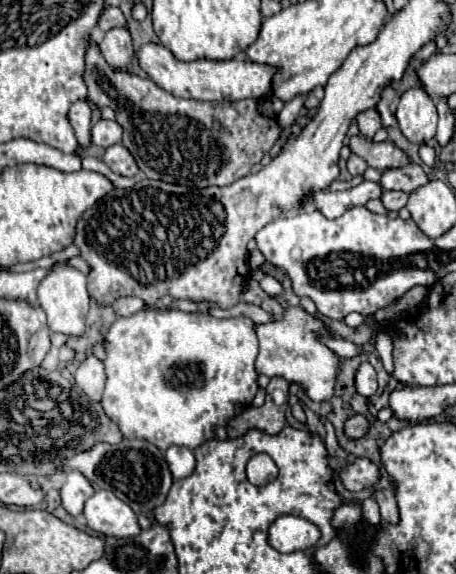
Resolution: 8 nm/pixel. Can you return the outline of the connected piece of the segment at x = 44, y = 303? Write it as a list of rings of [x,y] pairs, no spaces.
[[[61,262],[45,276],[45,280],[41,280],[37,288],[37,298],[39,298],[39,306],[47,314],[47,324],[53,332],[61,332],[65,336],[83,336],[85,316],[89,312],[89,294],[87,294],[85,274]]]

